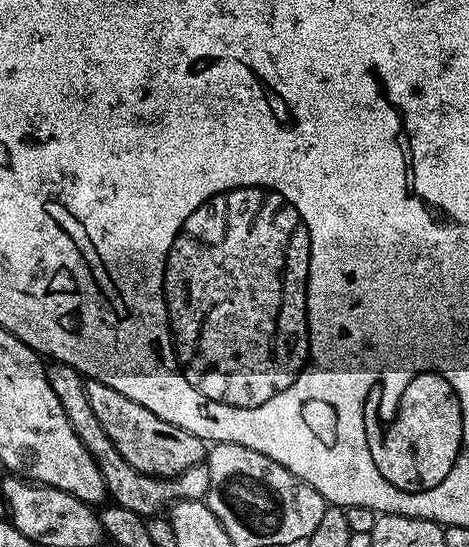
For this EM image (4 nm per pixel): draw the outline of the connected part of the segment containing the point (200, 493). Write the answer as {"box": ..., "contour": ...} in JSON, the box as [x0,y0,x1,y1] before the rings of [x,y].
{"box":[45,361,209,519],"contour":[[[53,361],[45,370],[45,378],[51,391],[55,391],[55,399],[59,399],[75,435],[79,435],[83,447],[87,447],[87,451],[96,459],[99,471],[103,475],[105,492],[116,504],[127,507],[127,511],[140,513],[148,519],[168,510],[174,501],[200,501],[204,498],[209,486],[209,468],[205,464],[187,467],[178,477],[152,477],[135,471],[135,467],[131,467],[131,463],[127,463],[123,455],[115,451],[103,427],[99,427],[99,419],[95,419],[95,414],[87,404],[82,374],[78,373],[75,367],[64,365],[61,361]]]}

